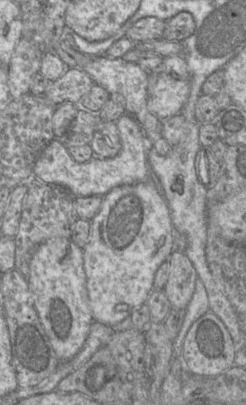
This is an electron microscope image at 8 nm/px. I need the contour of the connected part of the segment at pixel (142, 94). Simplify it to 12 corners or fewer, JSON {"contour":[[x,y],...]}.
{"contour":[[90,55],[82,68],[119,94],[154,143],[162,121],[147,107],[149,73],[137,63]]}

